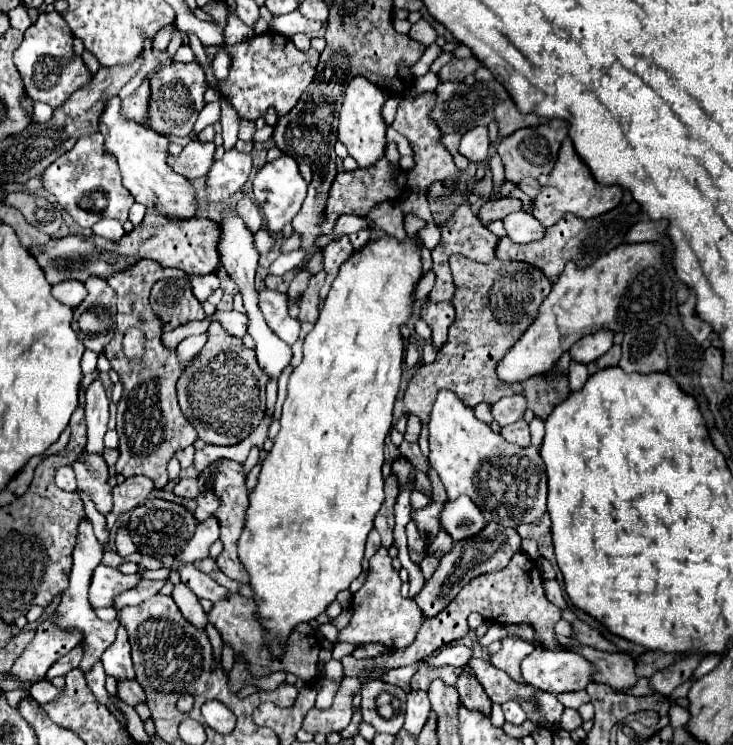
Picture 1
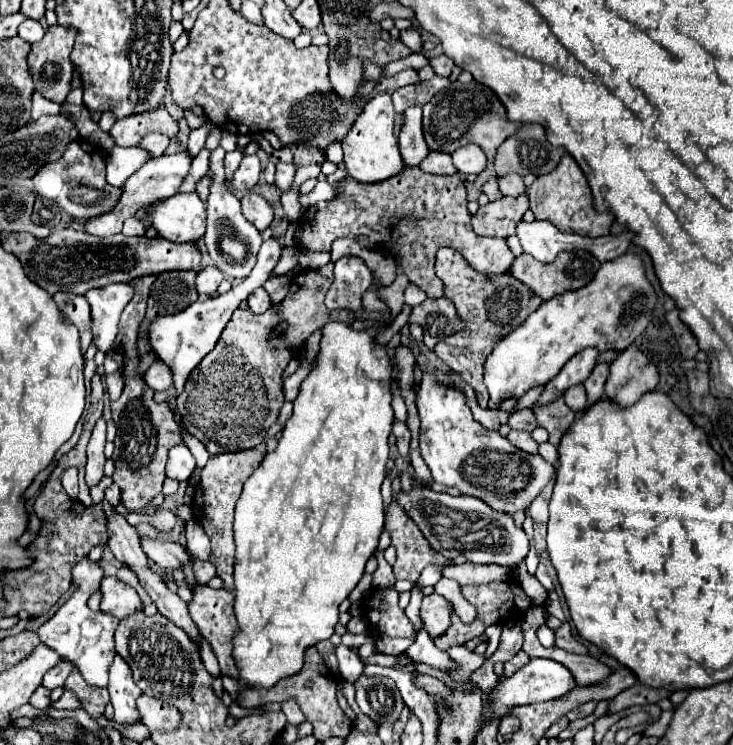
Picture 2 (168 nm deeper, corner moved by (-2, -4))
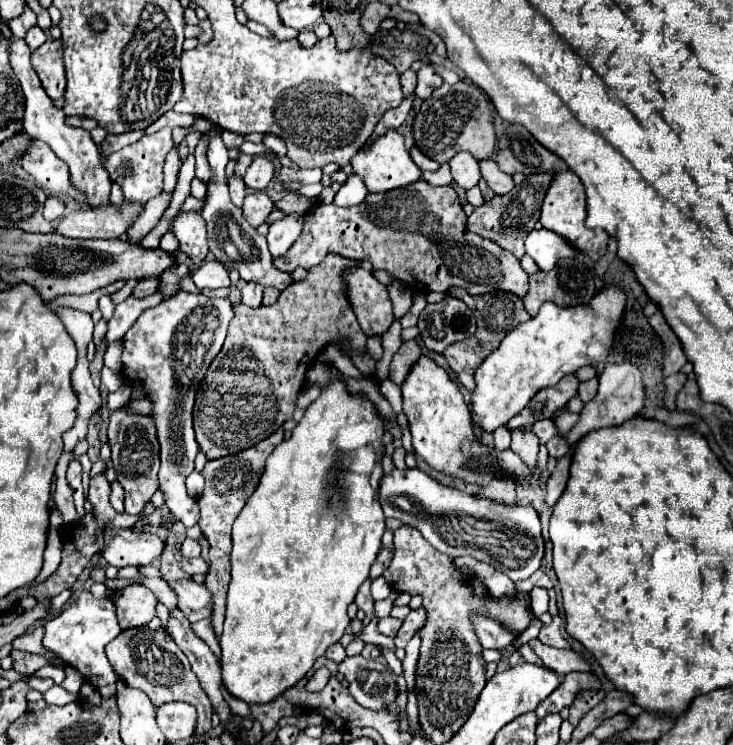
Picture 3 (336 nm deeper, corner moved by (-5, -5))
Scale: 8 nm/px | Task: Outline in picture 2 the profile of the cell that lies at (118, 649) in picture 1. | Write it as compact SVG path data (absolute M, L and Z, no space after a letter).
M119 654L113 658L109 666L109 686L111 704L115 708L115 722L119 724L135 724L139 722L139 712L135 708L135 700L141 696L139 686L133 682L131 668Z

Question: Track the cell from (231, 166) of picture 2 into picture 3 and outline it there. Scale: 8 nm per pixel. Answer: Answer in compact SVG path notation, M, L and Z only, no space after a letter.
M232 175L232 179L230 179L230 197L232 197L232 203L234 203L236 207L242 207L242 201L244 201L244 197L246 197L246 185L244 185L244 181L242 181L240 177L236 177L236 175Z

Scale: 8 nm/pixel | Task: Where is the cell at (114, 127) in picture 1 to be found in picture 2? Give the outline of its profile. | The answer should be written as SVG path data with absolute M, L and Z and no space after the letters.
M197 192L175 194L149 206L151 226L169 242L191 242L205 234L207 208Z

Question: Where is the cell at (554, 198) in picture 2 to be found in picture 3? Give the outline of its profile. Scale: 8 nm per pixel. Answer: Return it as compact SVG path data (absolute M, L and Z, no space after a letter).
M570 169L558 171L556 177L554 177L554 183L550 185L550 189L548 189L546 197L544 197L540 223L542 223L544 229L550 229L550 231L558 233L560 237L564 237L570 245L574 245L576 251L580 251L582 255L596 261L596 259L604 257L604 253L606 253L608 235L602 229L586 229L584 219L586 219L586 197L584 197L582 181Z

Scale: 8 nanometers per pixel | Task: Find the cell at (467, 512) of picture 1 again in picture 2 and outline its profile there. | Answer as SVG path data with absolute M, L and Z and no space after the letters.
M415 482L409 494L401 492L397 496L397 502L419 526L431 548L445 558L465 556L469 562L475 564L501 564L513 568L529 552L529 540L525 532L515 526L513 518L507 514L497 514L479 498L439 494Z

